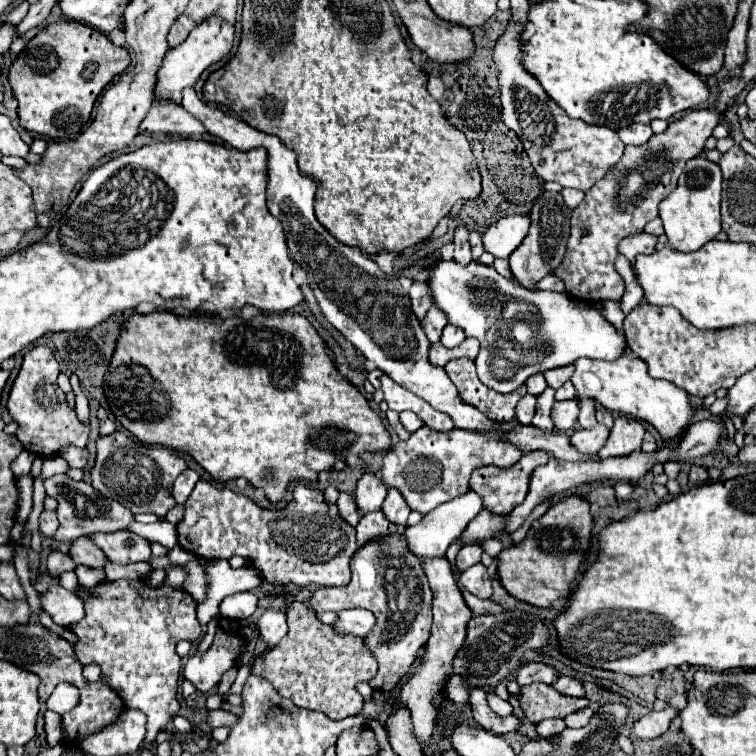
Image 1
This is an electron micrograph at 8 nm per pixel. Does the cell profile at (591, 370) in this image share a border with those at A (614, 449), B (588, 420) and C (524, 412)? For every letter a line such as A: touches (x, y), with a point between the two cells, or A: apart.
A: touches (631, 416)
B: touches (590, 397)
C: apart

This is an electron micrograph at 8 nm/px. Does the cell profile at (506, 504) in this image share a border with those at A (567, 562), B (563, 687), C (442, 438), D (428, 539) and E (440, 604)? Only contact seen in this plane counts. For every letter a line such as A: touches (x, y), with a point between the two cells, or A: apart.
A: apart
B: apart
C: touches (493, 465)
D: touches (479, 496)
E: apart

